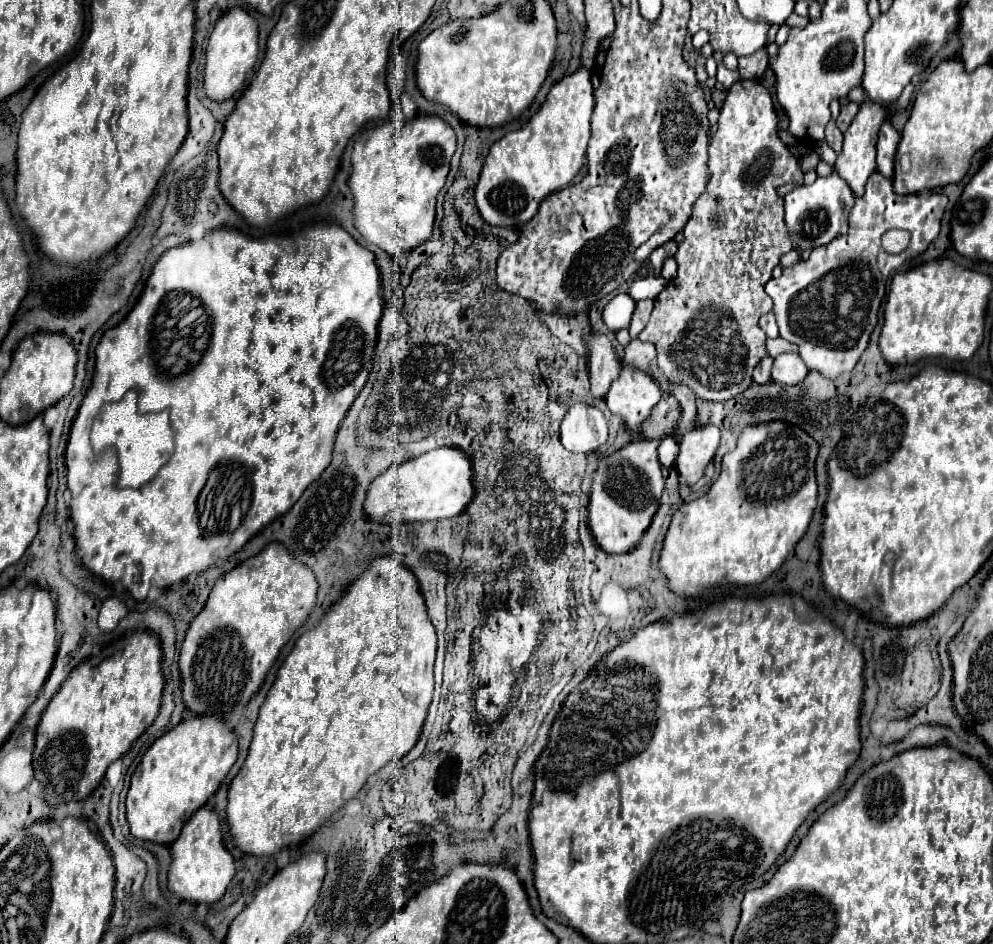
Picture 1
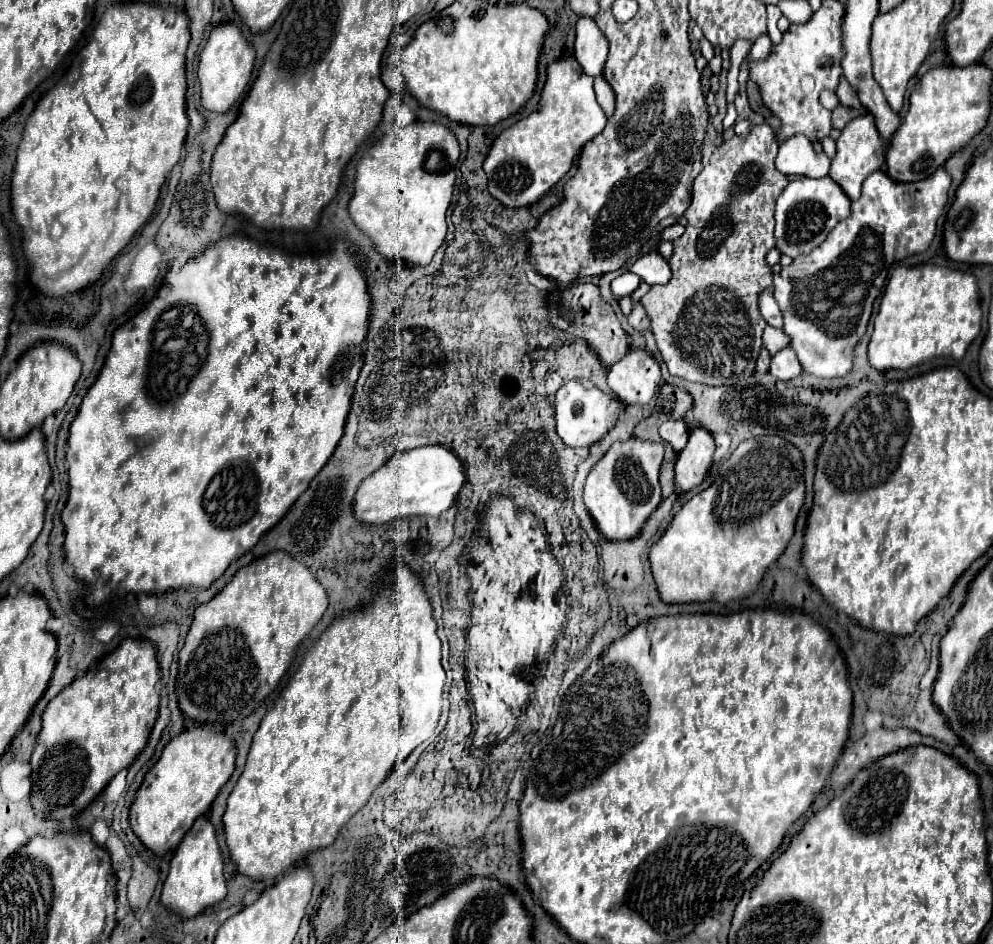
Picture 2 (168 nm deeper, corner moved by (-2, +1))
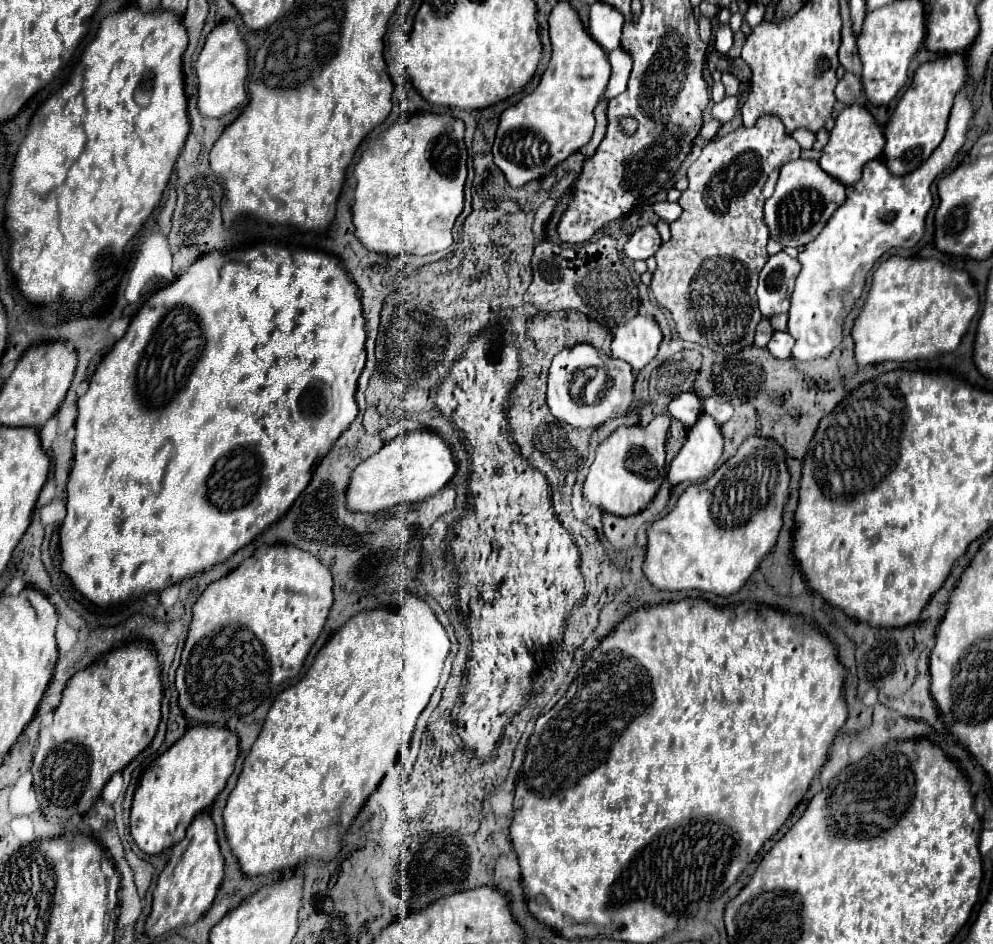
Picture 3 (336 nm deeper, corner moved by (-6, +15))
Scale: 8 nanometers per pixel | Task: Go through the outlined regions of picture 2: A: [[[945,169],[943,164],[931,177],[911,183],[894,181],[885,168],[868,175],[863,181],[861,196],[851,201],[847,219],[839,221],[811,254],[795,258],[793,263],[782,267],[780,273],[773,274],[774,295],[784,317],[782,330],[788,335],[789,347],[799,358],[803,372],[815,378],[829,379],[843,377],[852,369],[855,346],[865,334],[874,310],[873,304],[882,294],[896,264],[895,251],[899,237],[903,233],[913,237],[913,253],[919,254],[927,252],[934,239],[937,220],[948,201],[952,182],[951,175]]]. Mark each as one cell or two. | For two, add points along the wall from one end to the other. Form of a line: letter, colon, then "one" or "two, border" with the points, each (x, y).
A: one

